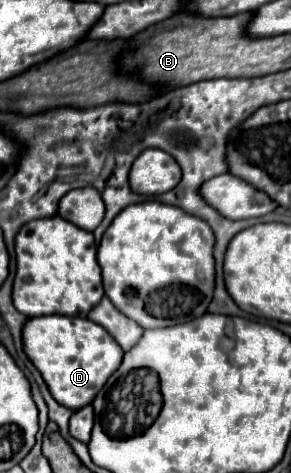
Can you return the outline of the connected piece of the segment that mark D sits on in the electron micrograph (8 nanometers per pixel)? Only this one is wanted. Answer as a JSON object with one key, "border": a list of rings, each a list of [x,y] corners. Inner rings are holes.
{"border":[[[60,314],[28,318],[22,328],[22,342],[26,356],[42,374],[54,400],[70,410],[80,410],[94,400],[108,376],[112,376],[112,372],[120,366],[120,356],[124,354],[116,340],[100,324],[88,318]]]}

